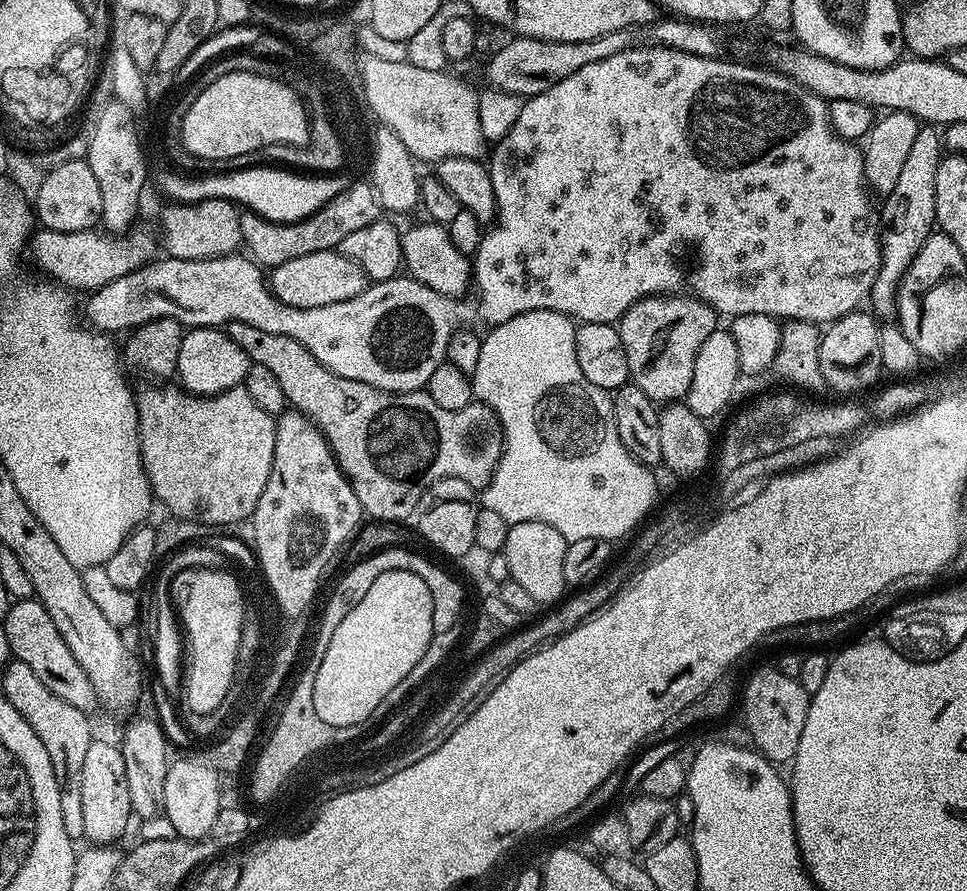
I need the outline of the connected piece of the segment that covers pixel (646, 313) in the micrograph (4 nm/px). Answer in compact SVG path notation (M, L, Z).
M691 294L643 296L634 302L634 306L630 306L618 321L631 383L655 400L657 405L683 401L694 376L694 358L698 358L698 350L702 350L702 342L717 331L716 320L717 312Z

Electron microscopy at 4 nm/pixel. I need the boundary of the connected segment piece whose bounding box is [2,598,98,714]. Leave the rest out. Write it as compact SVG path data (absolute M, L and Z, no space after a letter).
M35 598L16 600L6 615L2 617L2 626L6 630L6 639L10 642L10 650L15 659L26 662L26 666L30 666L30 670L34 670L36 677L48 689L54 690L54 694L58 694L58 698L62 698L62 702L70 702L70 706L83 712L95 713L98 701L94 694L94 686L90 686L90 678L86 674L86 670L82 670L82 666L78 666L78 658L74 658L74 654L70 652L70 646L66 646L65 639L58 632L58 626L54 626L54 618L50 618L50 614L46 614L46 606L42 606L40 601Z

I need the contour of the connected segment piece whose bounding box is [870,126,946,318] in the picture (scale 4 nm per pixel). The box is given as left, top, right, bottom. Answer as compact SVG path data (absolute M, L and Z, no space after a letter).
M922 126L918 130L914 143L906 157L906 163L902 166L898 182L894 190L883 197L884 208L879 209L880 213L880 269L878 276L874 278L874 286L870 297L870 308L877 317L891 317L898 307L898 293L900 283L904 281L904 275L912 264L912 259L918 254L918 250L926 242L926 238L932 235L936 224L936 203L934 202L934 182L940 176L942 157L946 149L942 139L942 132L936 126Z

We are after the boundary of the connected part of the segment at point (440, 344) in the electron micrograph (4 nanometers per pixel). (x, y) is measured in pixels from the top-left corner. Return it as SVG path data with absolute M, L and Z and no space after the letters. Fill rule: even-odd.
M247 255L215 256L214 258L206 258L205 260L163 259L156 258L151 263L142 265L141 268L134 270L132 273L128 273L124 277L114 278L110 283L102 285L101 288L93 291L87 297L89 298L88 305L85 308L83 305L82 308L83 315L84 312L88 315L89 321L87 320L87 323L97 332L117 334L116 332L125 331L124 333L127 333L129 330L135 330L141 324L145 324L151 320L157 320L163 316L174 318L178 323L188 328L215 328L217 326L227 325L229 322L246 322L246 326L255 326L258 330L267 330L269 334L282 334L286 338L294 338L294 342L298 342L306 350L310 350L310 354L314 354L314 358L318 358L318 362L322 362L322 366L326 366L336 376L354 378L358 382L366 382L370 386L381 388L387 392L419 392L427 389L428 383L430 382L430 374L434 374L434 370L438 370L438 366L445 363L448 355L448 343L450 342L452 333L463 325L460 323L468 316L467 306L460 304L464 302L451 296L438 294L434 290L430 290L430 286L413 280L407 274L397 274L393 280L377 280L369 283L362 294L358 294L354 298L346 298L346 302L334 302L330 306L299 308L298 306L286 306L286 302L282 302L273 294L271 287L266 283L266 276L262 271L261 265L257 264L255 260L249 258Z

